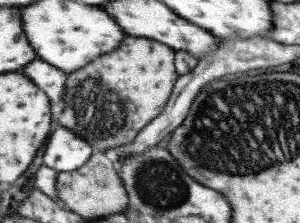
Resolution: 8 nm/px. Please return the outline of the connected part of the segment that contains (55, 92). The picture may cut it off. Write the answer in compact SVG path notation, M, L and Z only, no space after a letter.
M35 59L31 65L25 65L25 69L21 71L26 76L33 77L33 81L37 85L41 85L41 89L49 93L49 97L53 105L58 105L61 109L64 108L64 95L66 92L66 83L68 73L41 61Z

